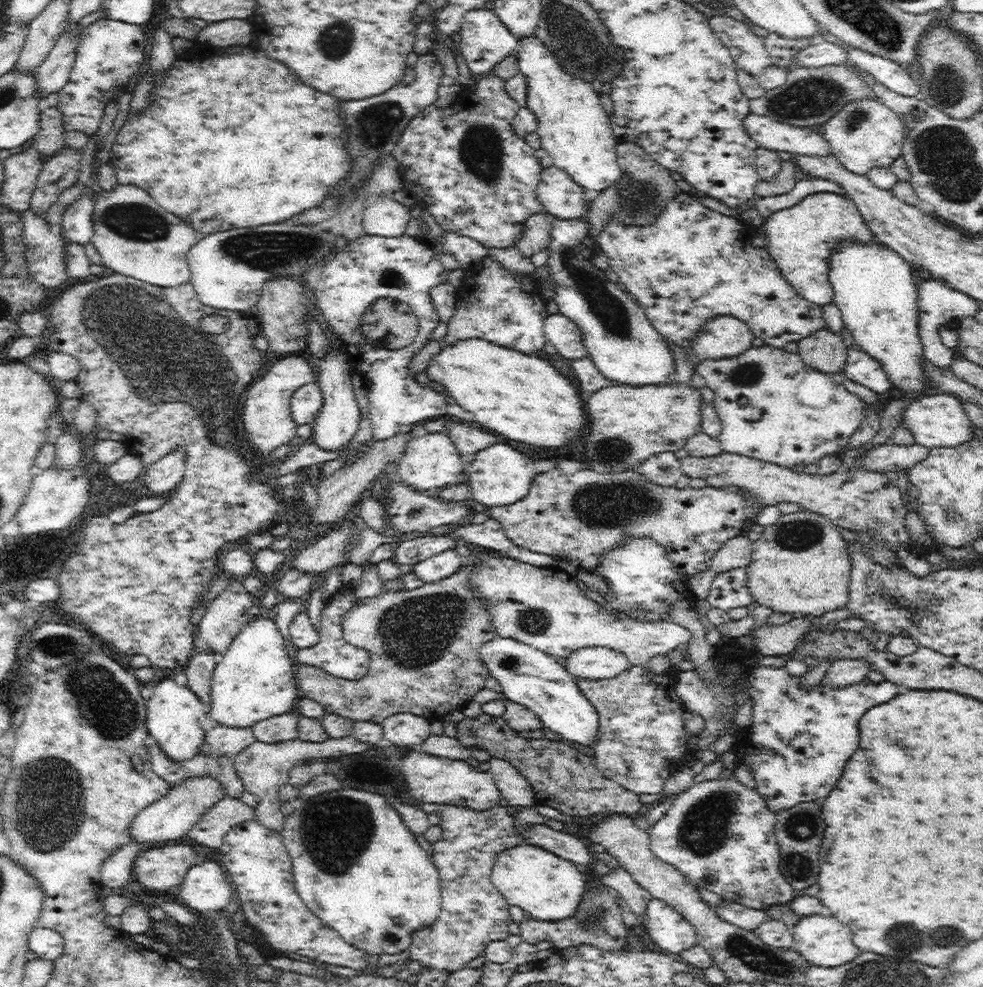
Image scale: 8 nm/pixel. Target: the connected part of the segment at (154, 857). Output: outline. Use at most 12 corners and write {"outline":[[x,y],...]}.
{"outline":[[183,844],[148,847],[134,858],[152,890],[182,884],[201,858]]}

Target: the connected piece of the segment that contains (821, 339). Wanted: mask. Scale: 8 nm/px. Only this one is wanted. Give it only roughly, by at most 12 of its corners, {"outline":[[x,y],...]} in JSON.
{"outline":[[825,327],[802,338],[797,353],[823,373],[841,375],[849,347]]}

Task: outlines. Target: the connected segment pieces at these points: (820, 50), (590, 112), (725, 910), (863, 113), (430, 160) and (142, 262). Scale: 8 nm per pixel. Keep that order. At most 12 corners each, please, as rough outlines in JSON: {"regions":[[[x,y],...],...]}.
{"regions":[[[818,40],[794,55],[792,67],[846,63],[848,48]],[[536,35],[517,39],[527,107],[553,165],[584,190],[618,184],[591,82]],[[726,900],[714,911],[724,921],[755,931],[769,919],[755,910]],[[878,99],[820,127],[830,152],[866,175],[902,156],[905,126]],[[490,72],[391,154],[444,231],[514,246],[543,166]],[[142,188],[97,193],[91,243],[114,272],[188,282],[190,224]]]}

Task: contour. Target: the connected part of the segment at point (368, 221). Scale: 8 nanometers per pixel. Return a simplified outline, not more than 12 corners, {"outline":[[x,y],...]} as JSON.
{"outline":[[387,193],[363,212],[368,235],[403,236],[410,210]]}

